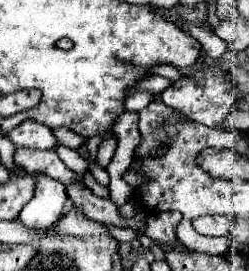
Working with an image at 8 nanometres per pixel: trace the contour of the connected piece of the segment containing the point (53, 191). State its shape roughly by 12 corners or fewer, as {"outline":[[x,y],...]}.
{"outline":[[35,173],[35,195],[19,223],[45,231],[63,215],[67,193],[59,181]]}

